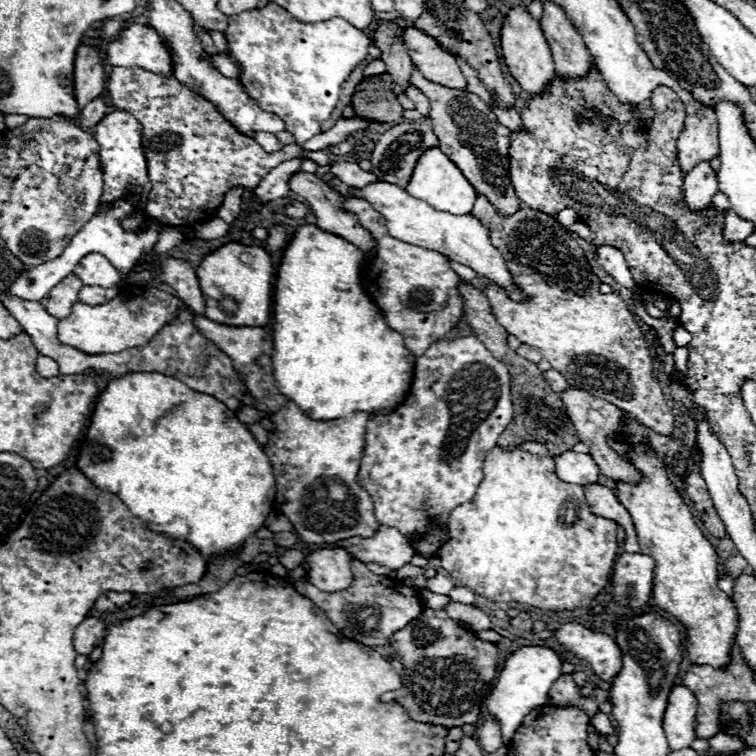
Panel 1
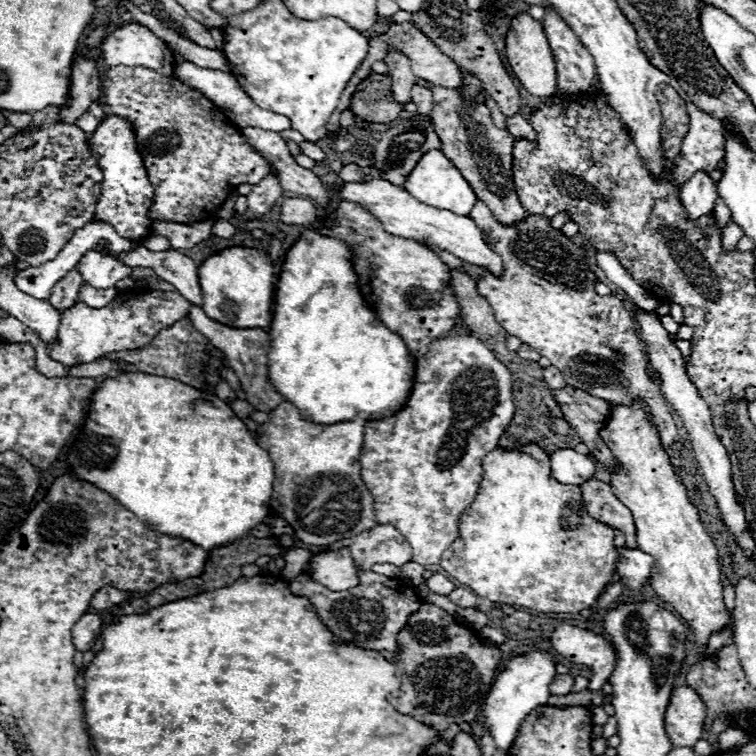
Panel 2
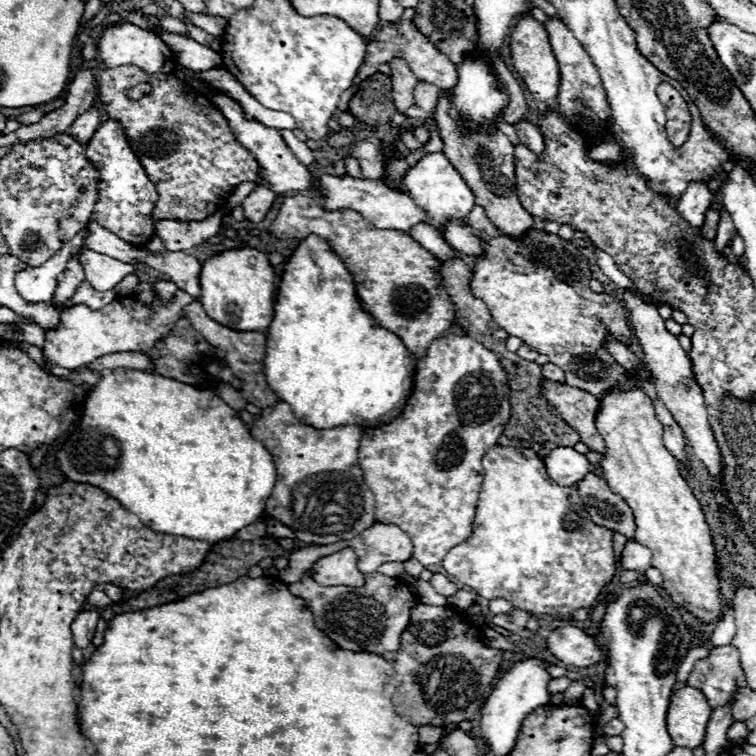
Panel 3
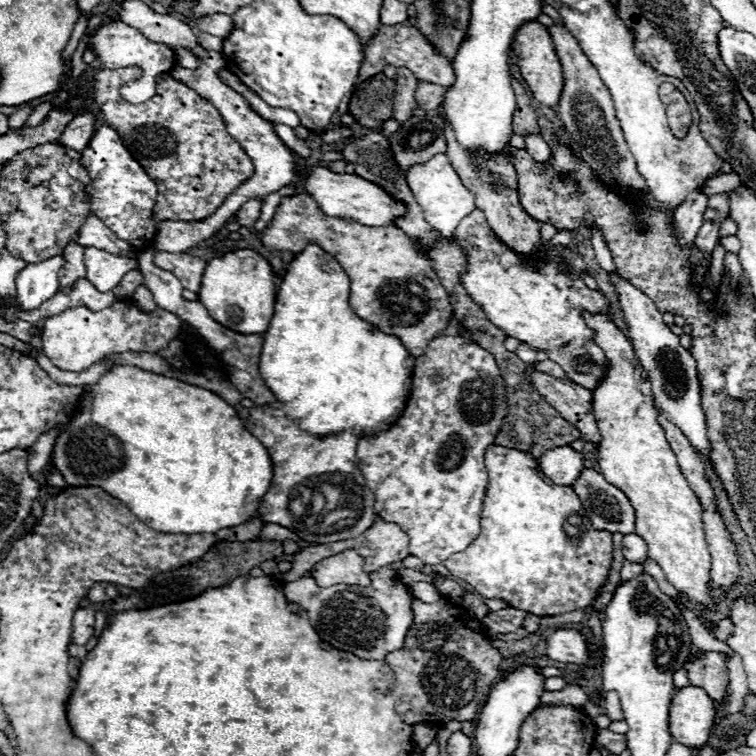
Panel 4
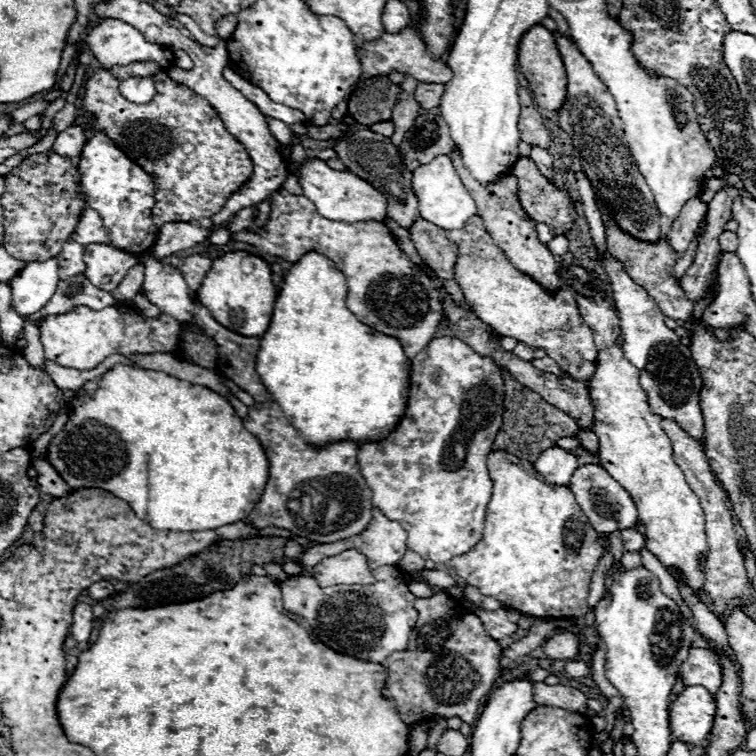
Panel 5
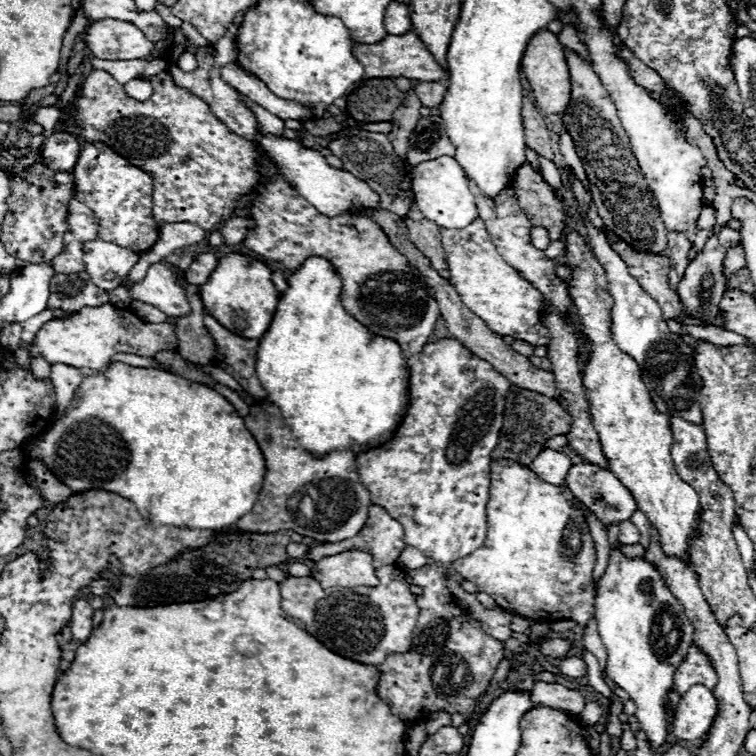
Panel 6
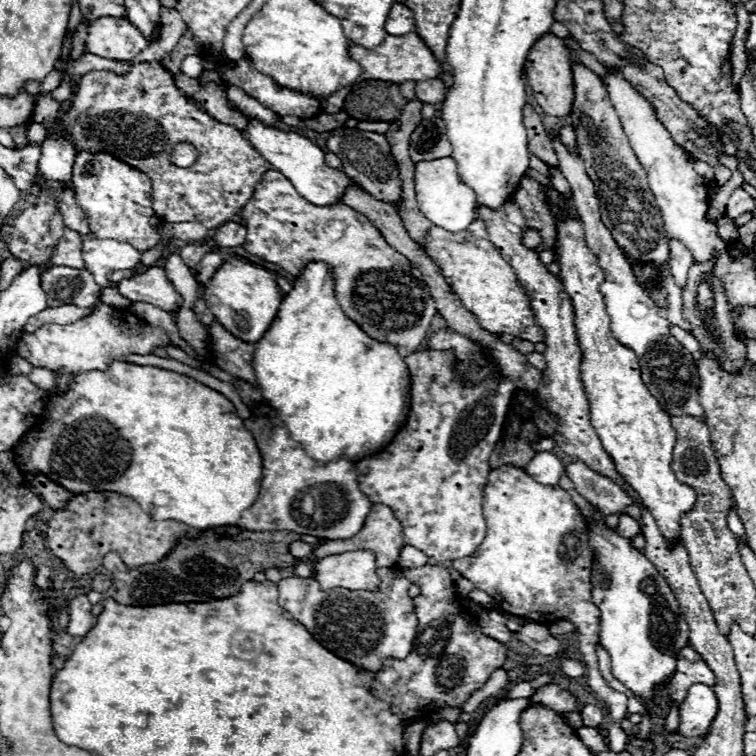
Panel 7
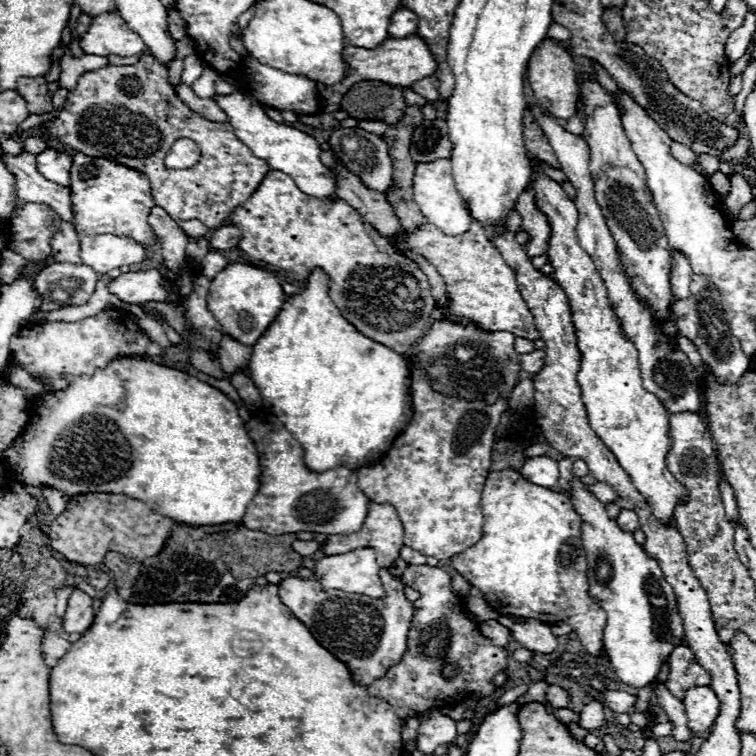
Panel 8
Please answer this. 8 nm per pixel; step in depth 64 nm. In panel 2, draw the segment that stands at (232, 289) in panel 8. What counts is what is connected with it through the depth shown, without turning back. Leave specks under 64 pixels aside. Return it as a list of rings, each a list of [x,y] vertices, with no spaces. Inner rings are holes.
[[[230,246],[208,256],[198,266],[202,288],[202,310],[212,320],[230,328],[266,328],[272,322],[272,294],[274,294],[274,266],[270,258],[258,248]]]

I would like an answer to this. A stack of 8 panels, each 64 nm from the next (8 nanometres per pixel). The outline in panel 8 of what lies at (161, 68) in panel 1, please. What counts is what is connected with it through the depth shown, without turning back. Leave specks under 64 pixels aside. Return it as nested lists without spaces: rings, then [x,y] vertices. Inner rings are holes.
[[[100,14],[94,18],[80,46],[86,54],[96,56],[134,56],[146,48],[144,40],[118,14]]]

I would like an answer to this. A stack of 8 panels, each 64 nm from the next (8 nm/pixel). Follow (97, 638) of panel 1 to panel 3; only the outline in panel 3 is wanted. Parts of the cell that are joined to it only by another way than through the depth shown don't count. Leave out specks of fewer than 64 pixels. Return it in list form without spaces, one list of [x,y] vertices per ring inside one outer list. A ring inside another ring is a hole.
[[[80,612],[72,624],[72,638],[76,648],[86,648],[94,636],[98,624],[98,612]]]

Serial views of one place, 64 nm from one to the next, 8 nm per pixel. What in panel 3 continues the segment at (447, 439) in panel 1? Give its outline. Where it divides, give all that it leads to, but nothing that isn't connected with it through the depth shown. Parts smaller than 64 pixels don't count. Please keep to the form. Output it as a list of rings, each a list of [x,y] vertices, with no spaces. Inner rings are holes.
[[[446,336],[446,338],[438,338],[430,344],[428,348],[428,354],[422,356],[418,362],[416,362],[416,374],[414,374],[414,388],[412,388],[412,394],[402,410],[402,414],[398,418],[394,418],[392,422],[384,424],[384,426],[374,426],[374,428],[366,428],[364,430],[364,436],[362,436],[362,444],[360,444],[360,450],[358,450],[358,462],[360,462],[360,468],[364,472],[364,482],[366,486],[374,492],[374,498],[376,498],[376,522],[382,522],[382,524],[396,524],[398,528],[402,528],[408,538],[412,540],[412,558],[418,560],[420,564],[424,566],[430,566],[430,564],[440,564],[444,554],[464,542],[472,528],[472,518],[474,518],[474,510],[476,510],[476,502],[478,502],[478,494],[480,494],[480,488],[482,488],[482,480],[484,480],[484,468],[482,468],[482,458],[484,454],[498,442],[500,434],[504,432],[504,426],[508,424],[512,412],[510,412],[510,400],[508,400],[508,394],[510,394],[510,388],[508,388],[508,374],[506,370],[502,368],[500,360],[488,350],[484,348],[480,342],[476,342],[474,338],[470,336]]]

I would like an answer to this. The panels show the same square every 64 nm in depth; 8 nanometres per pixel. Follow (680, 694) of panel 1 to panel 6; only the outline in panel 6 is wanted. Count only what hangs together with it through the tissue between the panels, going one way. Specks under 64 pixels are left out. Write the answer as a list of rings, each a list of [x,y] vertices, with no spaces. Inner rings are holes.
[[[696,684],[692,686],[678,702],[674,708],[672,716],[672,726],[670,732],[672,736],[680,740],[700,740],[706,738],[710,732],[710,726],[716,716],[716,698],[710,688]]]

